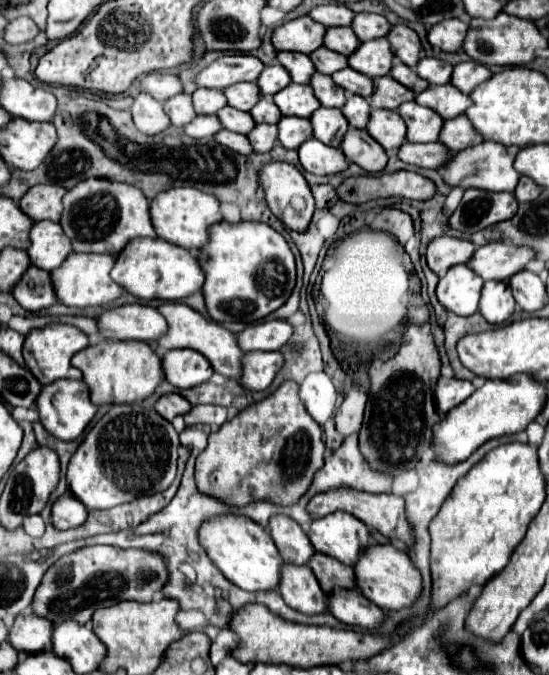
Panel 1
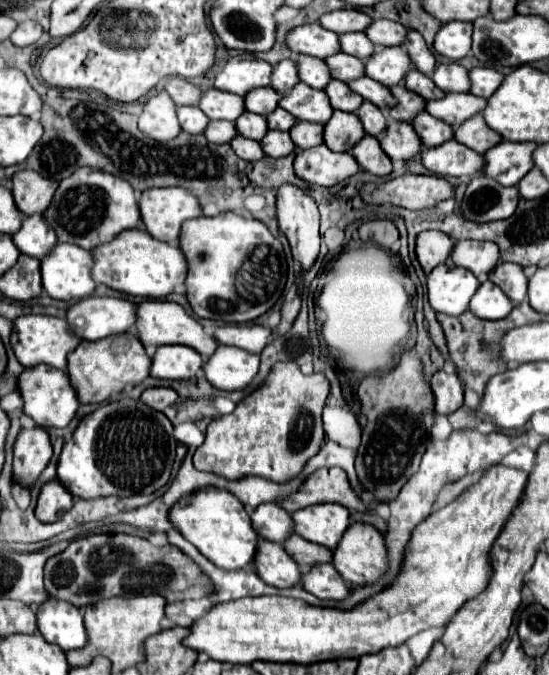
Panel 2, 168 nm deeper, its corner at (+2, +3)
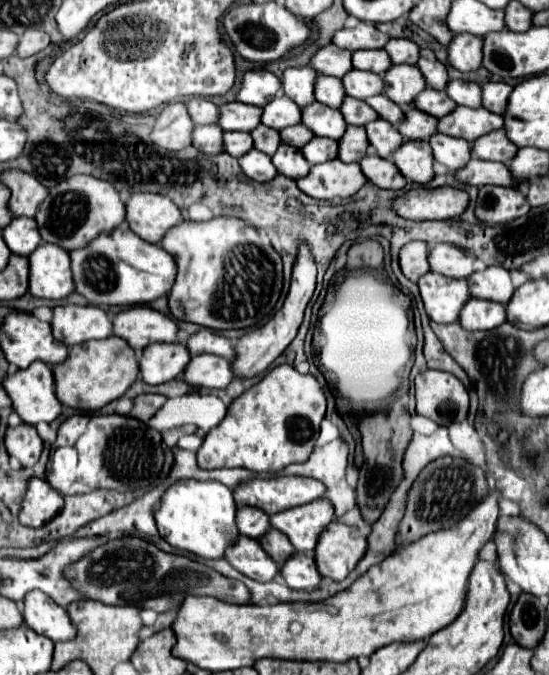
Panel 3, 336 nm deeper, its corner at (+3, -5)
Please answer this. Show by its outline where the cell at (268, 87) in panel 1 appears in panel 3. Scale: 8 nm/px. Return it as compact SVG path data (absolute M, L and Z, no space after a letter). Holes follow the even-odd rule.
M290 67L284 71L282 77L282 91L294 99L300 107L306 107L314 103L314 79L318 77L318 71L312 67Z

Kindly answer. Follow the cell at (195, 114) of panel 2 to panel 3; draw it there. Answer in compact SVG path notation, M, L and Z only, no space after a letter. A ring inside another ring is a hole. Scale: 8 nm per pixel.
M196 125L194 133L192 133L192 145L206 153L206 155L218 155L224 153L222 147L222 127L218 125Z

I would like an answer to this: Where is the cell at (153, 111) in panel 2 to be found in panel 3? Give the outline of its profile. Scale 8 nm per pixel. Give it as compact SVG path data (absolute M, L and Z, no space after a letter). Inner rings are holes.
M170 103L156 117L154 129L150 133L158 147L168 151L180 151L190 145L190 135L194 131L194 121L190 119L184 103Z

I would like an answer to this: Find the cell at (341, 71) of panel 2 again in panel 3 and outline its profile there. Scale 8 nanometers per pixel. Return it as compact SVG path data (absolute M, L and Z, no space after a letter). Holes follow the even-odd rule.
M352 69L350 73L344 75L342 79L344 83L344 89L346 89L346 95L350 97L356 97L356 99L368 99L370 95L382 95L382 75L376 75L376 73L370 73L370 71L358 71L358 69Z

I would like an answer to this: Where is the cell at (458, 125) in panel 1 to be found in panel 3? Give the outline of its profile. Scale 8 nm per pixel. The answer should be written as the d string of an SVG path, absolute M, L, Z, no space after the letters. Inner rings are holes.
M504 129L490 131L490 133L482 135L480 139L476 139L472 145L474 157L486 159L486 161L500 161L500 163L510 163L510 159L514 159L516 151L518 151L518 147L514 147L514 143L510 143L510 139L506 139Z

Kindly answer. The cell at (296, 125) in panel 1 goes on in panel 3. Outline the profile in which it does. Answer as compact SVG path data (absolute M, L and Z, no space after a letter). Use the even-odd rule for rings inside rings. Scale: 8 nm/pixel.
M314 137L304 149L302 149L304 157L308 159L310 165L318 165L330 159L338 157L338 143L334 139L326 139L326 137Z

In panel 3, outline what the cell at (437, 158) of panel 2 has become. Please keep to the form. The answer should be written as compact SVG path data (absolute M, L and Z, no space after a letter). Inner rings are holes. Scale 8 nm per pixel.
M470 159L468 165L460 171L456 171L456 177L468 185L502 185L502 187L514 187L514 177L510 175L510 169L502 163L494 161L482 161L482 159Z

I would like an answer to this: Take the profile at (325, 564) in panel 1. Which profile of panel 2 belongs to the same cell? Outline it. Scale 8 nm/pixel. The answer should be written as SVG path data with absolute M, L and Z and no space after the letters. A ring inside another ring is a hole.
M291 535L287 541L285 541L285 551L295 559L295 563L301 567L301 571L309 571L313 565L319 565L319 563L331 563L331 551L327 547L321 547L321 545L315 545L315 543L309 543L307 539L299 537L299 535Z

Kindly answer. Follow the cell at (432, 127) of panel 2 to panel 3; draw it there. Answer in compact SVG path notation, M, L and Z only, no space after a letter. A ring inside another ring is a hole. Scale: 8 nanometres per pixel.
M436 133L430 137L430 147L434 151L434 159L442 165L446 165L452 173L462 169L470 157L472 157L472 143L456 137L448 137L442 133Z

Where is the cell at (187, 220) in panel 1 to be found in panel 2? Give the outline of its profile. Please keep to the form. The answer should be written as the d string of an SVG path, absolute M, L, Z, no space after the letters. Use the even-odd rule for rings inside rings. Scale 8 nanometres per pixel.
M153 187L143 191L141 201L139 201L139 209L141 209L141 217L143 217L143 225L145 229L159 241L177 245L179 243L179 235L181 235L181 225L187 219L195 219L201 217L201 203L199 199L185 191L183 187Z

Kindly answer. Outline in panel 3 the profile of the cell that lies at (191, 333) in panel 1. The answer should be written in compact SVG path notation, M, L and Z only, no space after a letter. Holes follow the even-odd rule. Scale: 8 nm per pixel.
M146 305L130 307L114 315L114 335L126 339L136 351L142 351L146 345L156 341L174 343L176 333L178 327L170 317Z

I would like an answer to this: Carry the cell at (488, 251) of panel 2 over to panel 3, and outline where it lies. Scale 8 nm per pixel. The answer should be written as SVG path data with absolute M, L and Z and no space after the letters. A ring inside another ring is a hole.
M434 245L428 251L428 263L430 271L452 277L452 279L466 279L474 273L474 255L470 251L464 251L456 245Z

